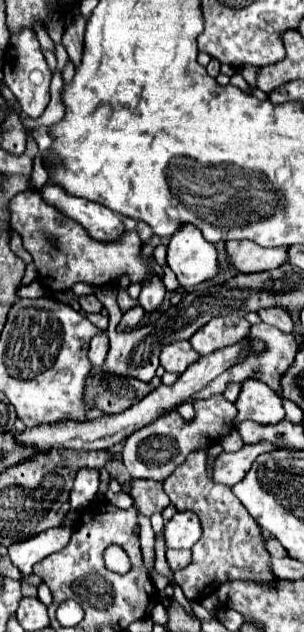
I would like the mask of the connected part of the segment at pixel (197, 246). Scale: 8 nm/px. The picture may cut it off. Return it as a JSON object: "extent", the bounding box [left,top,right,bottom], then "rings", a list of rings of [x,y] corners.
{"extent":[168,225,220,287],"rings":[[[194,225],[182,227],[168,245],[168,265],[182,287],[194,287],[214,279],[220,273],[218,253]]]}

